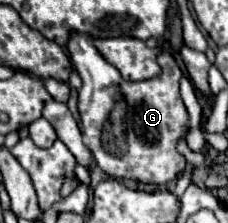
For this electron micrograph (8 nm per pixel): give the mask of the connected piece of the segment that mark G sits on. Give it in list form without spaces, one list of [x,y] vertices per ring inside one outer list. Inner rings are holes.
[[[71,30],[69,42],[67,42],[69,58],[79,72],[83,86],[79,90],[79,114],[81,114],[81,126],[85,134],[85,144],[91,150],[97,166],[109,174],[111,178],[125,178],[125,180],[137,180],[137,182],[153,182],[153,184],[167,184],[175,178],[179,178],[185,170],[185,158],[177,152],[175,144],[179,138],[185,138],[185,124],[187,124],[187,110],[179,96],[179,80],[183,72],[179,70],[177,62],[169,52],[159,52],[157,64],[161,66],[159,76],[131,82],[125,80],[115,66],[111,66],[93,46],[93,40],[81,32]]]

